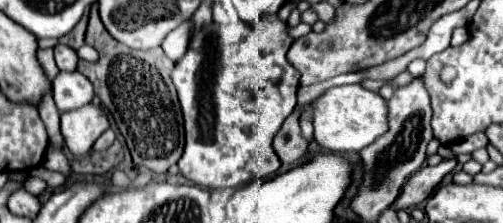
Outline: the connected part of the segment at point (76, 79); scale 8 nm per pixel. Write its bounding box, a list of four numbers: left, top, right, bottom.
[52,71,94,113]

